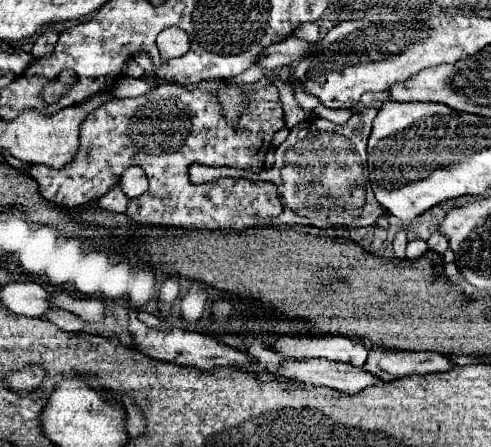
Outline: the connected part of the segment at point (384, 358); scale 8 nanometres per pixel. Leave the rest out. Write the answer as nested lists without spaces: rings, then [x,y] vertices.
[[[370,350],[364,368],[374,372],[382,380],[394,380],[410,374],[430,374],[430,372],[448,372],[452,368],[452,360],[438,352],[382,352]]]

